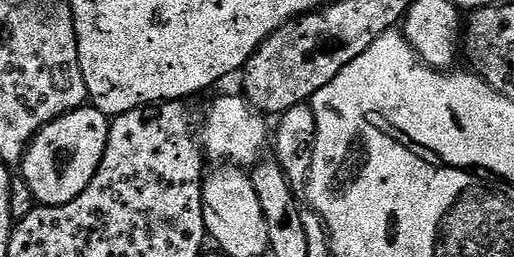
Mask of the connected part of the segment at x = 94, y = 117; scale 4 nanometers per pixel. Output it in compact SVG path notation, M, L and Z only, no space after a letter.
M82 106L73 112L60 116L53 120L46 128L42 128L37 133L37 137L29 143L29 148L25 152L25 159L19 165L19 171L25 175L25 184L29 187L29 192L34 196L36 203L41 206L56 206L66 204L83 194L91 182L91 178L99 170L101 159L107 146L109 137L109 126L111 120L104 112L100 112L92 106Z

